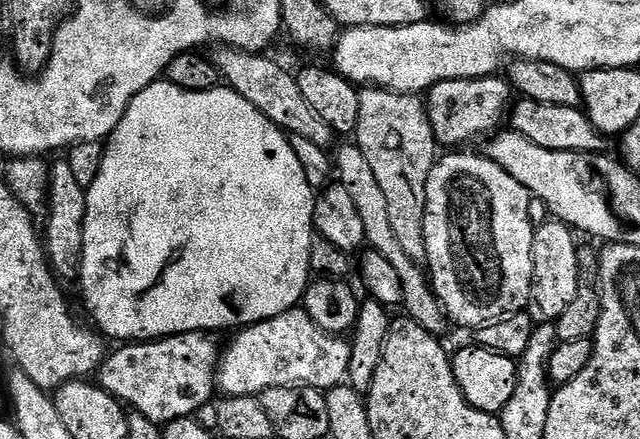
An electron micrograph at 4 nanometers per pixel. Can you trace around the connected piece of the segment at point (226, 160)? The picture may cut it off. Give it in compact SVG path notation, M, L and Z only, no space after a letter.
M167 79L154 81L139 91L135 99L131 99L123 119L108 137L101 155L99 175L95 183L88 186L85 195L79 286L85 296L85 305L98 325L96 328L106 338L118 337L118 342L136 343L174 337L177 333L203 333L213 329L237 331L242 327L258 325L260 321L269 321L275 315L283 315L288 309L298 308L311 284L315 244L314 200L315 190L308 185L303 167L292 150L290 138L234 89L218 87L207 91L187 91L172 85Z

